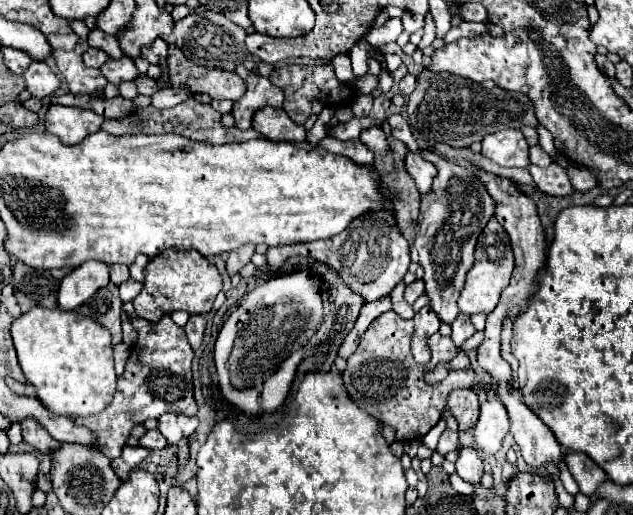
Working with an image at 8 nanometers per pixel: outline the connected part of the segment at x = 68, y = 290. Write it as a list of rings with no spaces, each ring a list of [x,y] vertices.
[[[85,262],[79,268],[73,268],[73,272],[61,280],[59,294],[57,294],[57,306],[61,310],[75,310],[85,300],[89,300],[99,288],[105,288],[109,284],[109,268],[103,262]]]

